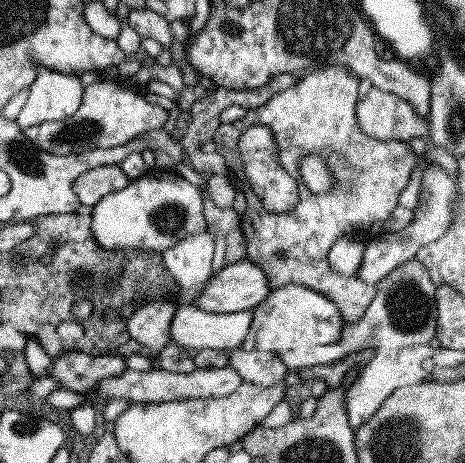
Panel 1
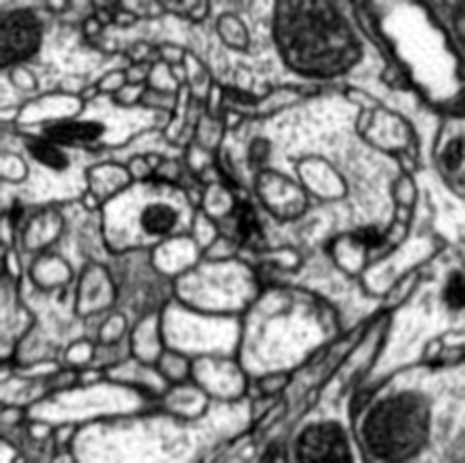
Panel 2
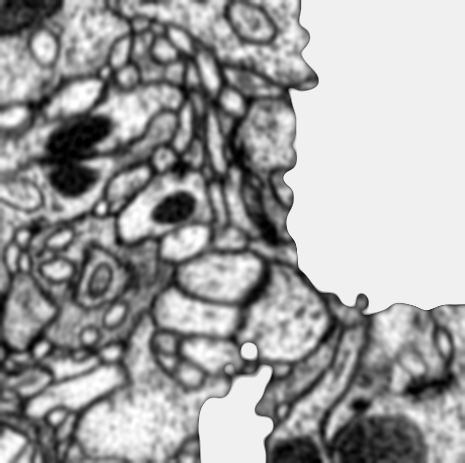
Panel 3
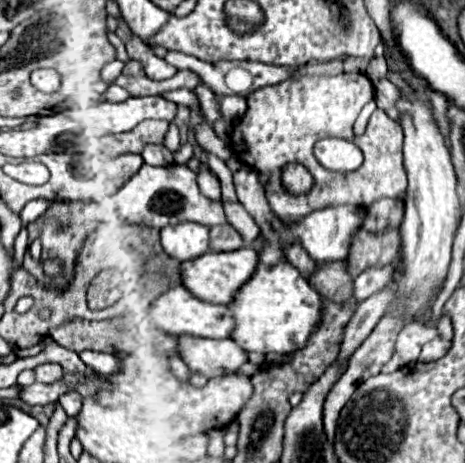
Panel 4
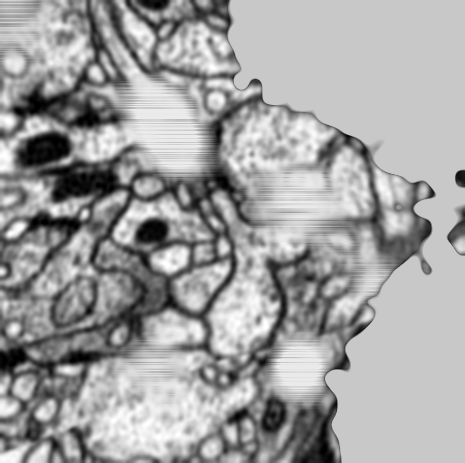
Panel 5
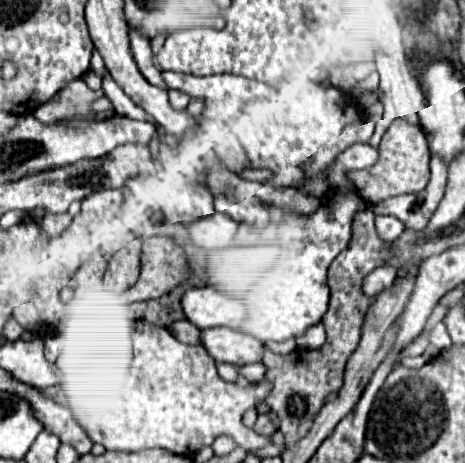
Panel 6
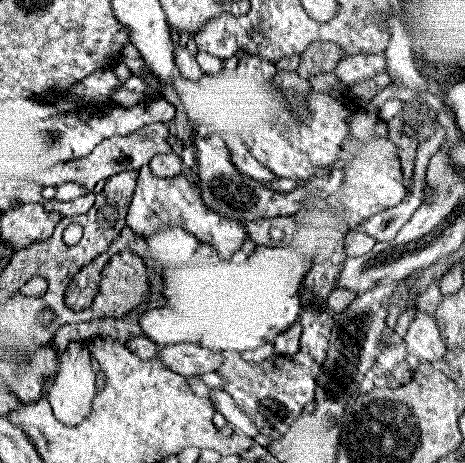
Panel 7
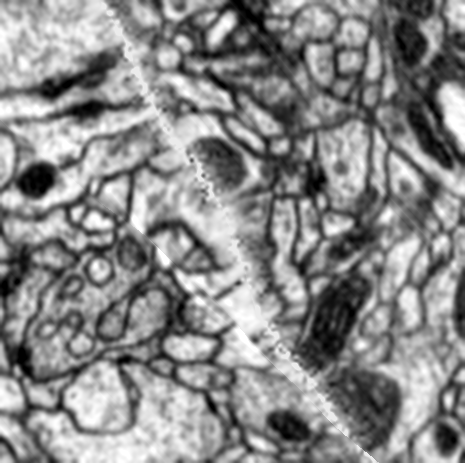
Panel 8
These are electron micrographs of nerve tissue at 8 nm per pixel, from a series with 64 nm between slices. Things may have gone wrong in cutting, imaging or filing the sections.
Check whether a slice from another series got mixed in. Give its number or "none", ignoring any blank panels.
none

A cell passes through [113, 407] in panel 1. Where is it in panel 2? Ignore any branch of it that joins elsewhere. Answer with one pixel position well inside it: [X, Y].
[62, 435]

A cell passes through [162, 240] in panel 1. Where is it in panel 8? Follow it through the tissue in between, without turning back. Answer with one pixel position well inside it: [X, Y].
[153, 199]

